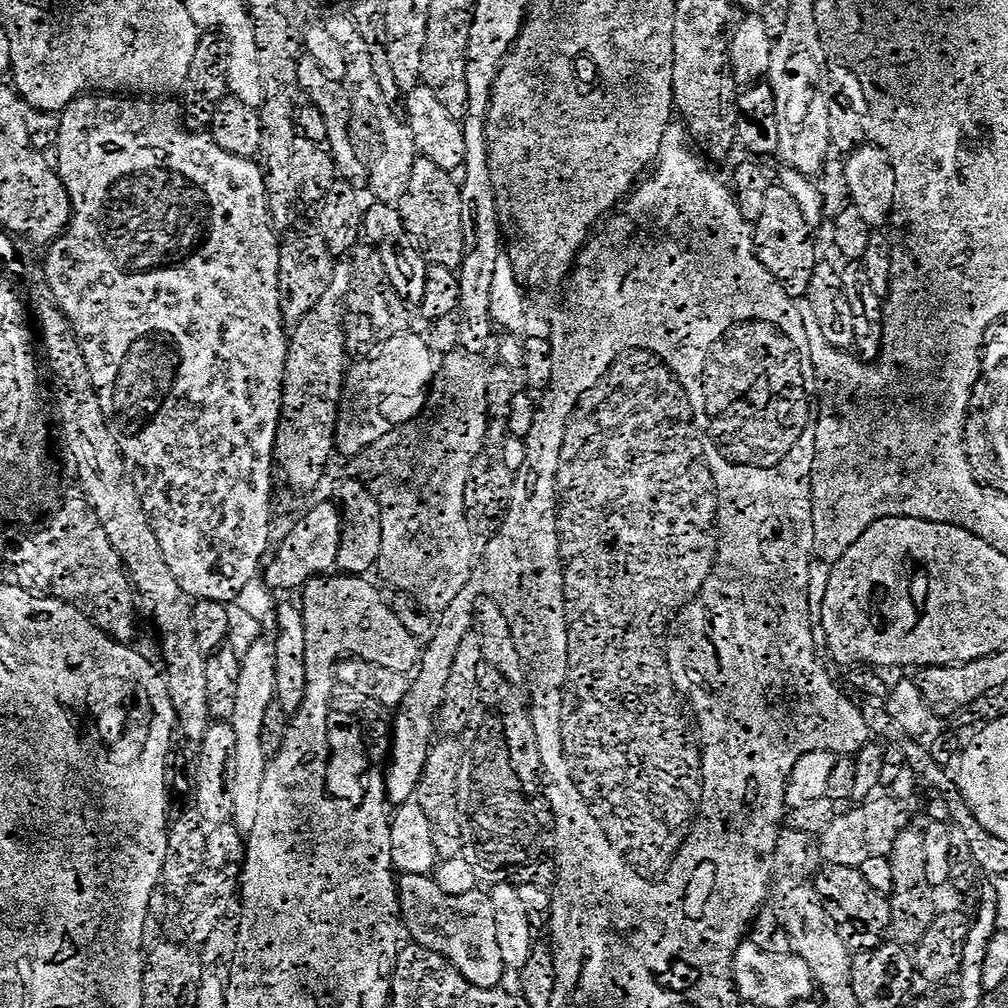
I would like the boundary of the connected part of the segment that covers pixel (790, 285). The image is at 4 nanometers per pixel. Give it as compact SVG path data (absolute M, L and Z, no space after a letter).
M768 188L760 204L760 217L754 220L754 243L758 262L772 275L780 288L793 301L807 297L812 271L818 257L812 245L812 232L800 204L784 188Z

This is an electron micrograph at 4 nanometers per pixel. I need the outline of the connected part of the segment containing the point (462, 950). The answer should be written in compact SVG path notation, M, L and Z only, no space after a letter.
M401 875L398 880L398 916L407 935L409 932L419 947L430 952L440 948L438 955L445 956L462 974L468 972L465 978L472 976L469 982L474 986L499 988L502 984L500 979L506 976L506 969L502 962L502 950L498 950L492 902L489 893L482 891L462 894L464 900L472 900L472 908L464 912L464 908L456 908L456 904L452 904L452 897L448 894L431 887L428 889L424 882L414 883L413 877Z

